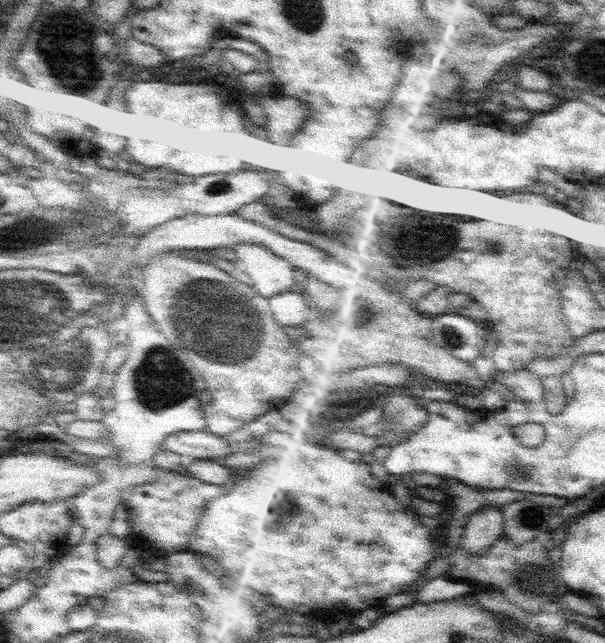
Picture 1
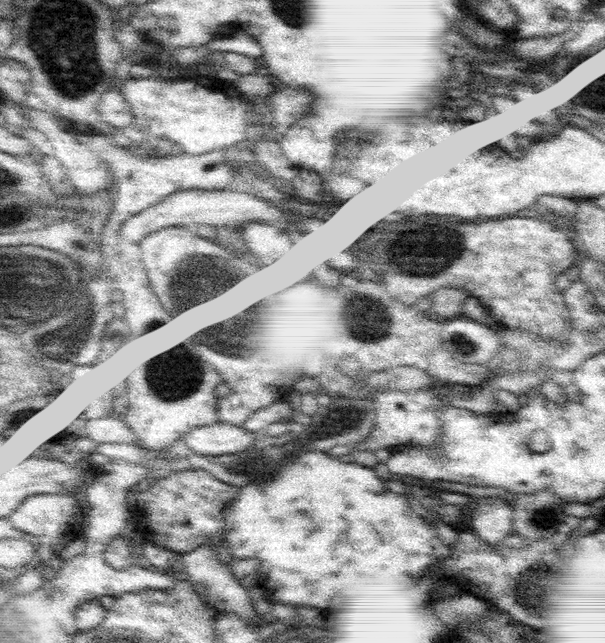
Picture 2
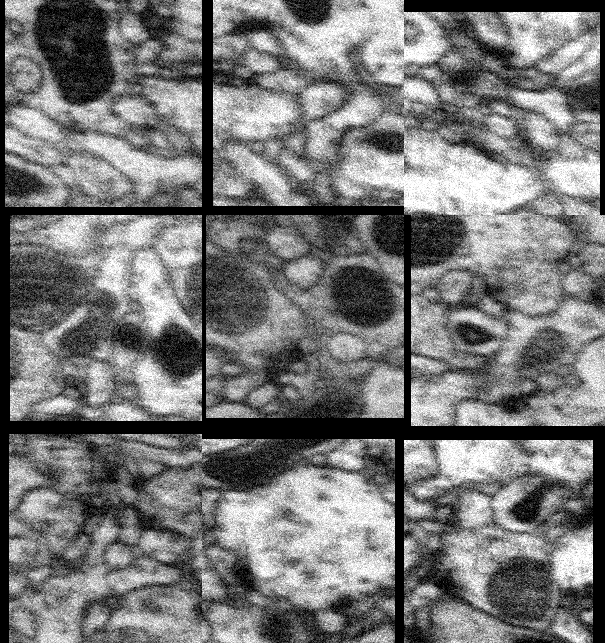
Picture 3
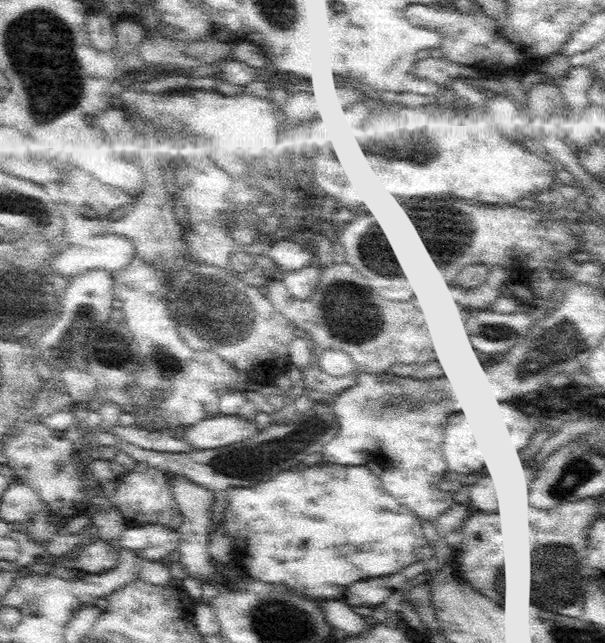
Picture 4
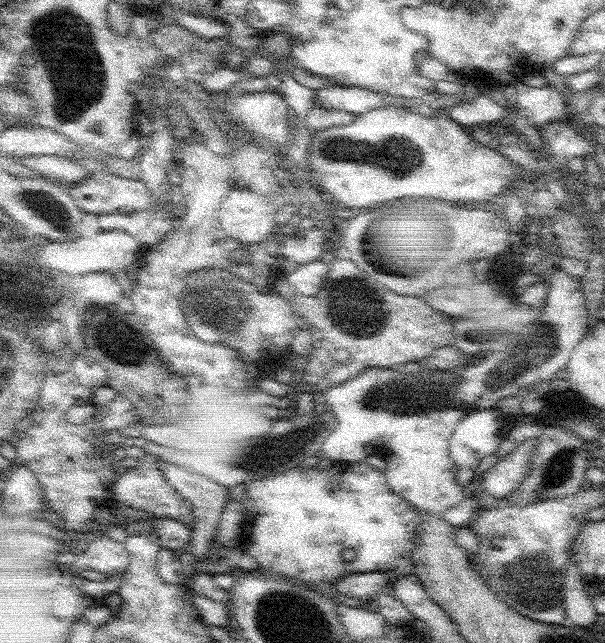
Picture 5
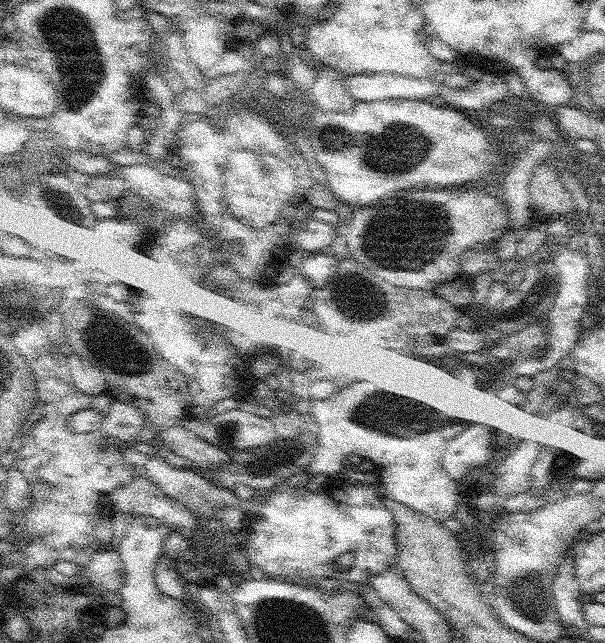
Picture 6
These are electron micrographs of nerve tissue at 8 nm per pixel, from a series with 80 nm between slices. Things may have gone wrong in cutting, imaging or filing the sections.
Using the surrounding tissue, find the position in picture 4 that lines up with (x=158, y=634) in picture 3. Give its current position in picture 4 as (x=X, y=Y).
(x=143, y=634)

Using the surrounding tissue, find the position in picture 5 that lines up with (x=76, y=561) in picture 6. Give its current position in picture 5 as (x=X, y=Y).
(x=81, y=549)

